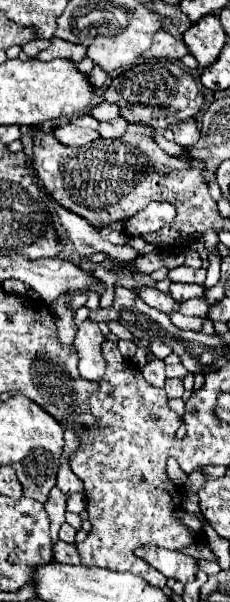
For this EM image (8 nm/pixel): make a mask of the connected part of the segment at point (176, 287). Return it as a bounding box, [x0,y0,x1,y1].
[169,284,205,302]

